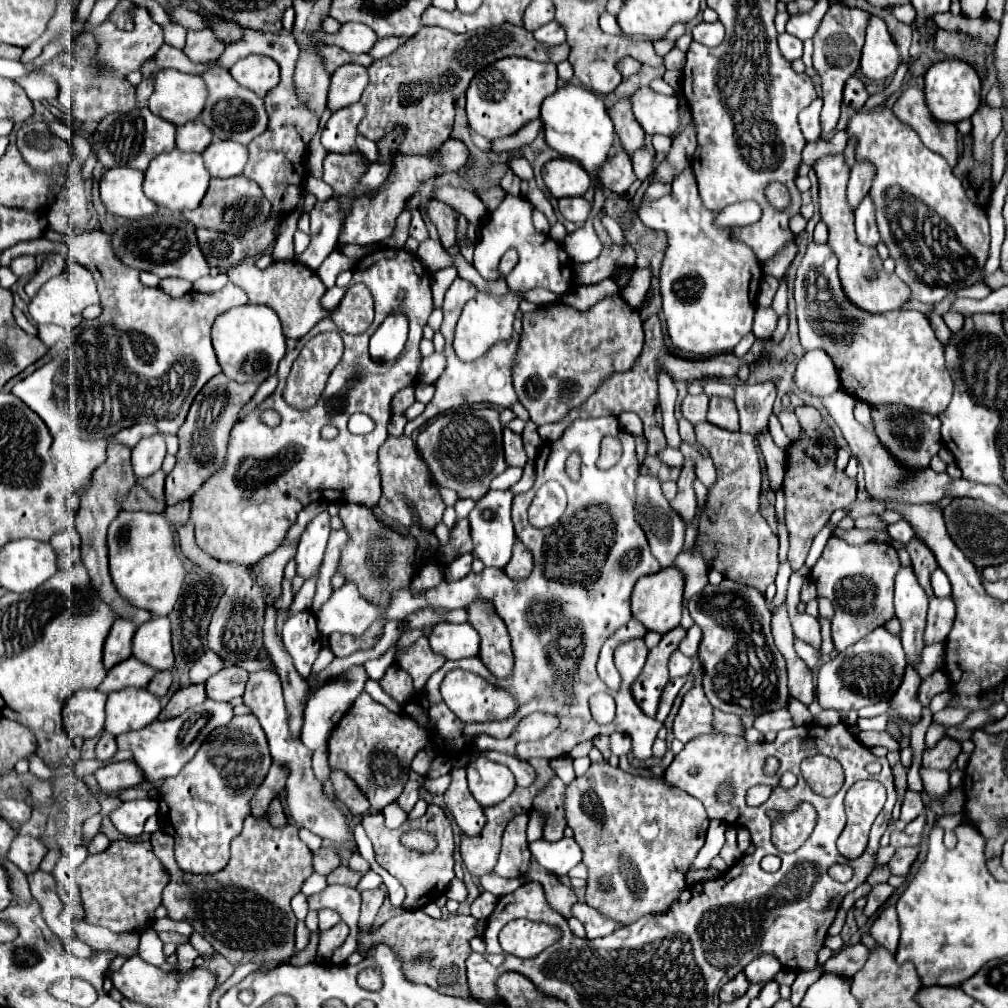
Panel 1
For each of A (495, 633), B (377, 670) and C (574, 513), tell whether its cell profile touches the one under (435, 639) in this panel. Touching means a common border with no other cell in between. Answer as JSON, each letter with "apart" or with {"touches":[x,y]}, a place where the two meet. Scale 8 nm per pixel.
{"A":{"touches":[478,635]},"B":"apart","C":{"touches":[462,658]}}

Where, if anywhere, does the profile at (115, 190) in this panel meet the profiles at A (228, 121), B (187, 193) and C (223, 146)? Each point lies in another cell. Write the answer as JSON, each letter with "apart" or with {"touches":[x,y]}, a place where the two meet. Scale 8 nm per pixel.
{"A":"apart","B":{"touches":[146,195]},"C":"apart"}

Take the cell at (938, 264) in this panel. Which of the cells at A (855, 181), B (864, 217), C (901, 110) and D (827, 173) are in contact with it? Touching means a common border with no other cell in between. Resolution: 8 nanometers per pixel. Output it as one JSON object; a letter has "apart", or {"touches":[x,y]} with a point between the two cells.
{"A":{"touches":[873,166]},"B":{"touches":[875,216]},"C":{"touches":[919,137]},"D":{"touches":[905,282]}}

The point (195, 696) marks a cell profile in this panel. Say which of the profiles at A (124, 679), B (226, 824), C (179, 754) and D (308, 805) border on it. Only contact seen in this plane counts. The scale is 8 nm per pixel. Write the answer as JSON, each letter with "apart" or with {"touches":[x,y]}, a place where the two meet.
{"A":"apart","B":"apart","C":{"touches":[182,713]},"D":"apart"}

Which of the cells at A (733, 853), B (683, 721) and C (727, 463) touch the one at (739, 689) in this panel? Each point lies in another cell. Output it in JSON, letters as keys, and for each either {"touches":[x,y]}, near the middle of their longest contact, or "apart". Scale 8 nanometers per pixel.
{"A":"apart","B":{"touches":[707,697]},"C":{"touches":[745,584]}}

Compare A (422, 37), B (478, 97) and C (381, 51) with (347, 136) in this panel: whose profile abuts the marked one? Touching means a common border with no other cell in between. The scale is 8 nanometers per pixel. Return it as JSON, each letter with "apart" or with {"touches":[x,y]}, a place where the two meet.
{"A":{"touches":[364,116]},"B":"apart","C":"apart"}

